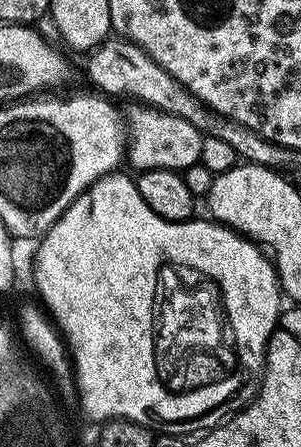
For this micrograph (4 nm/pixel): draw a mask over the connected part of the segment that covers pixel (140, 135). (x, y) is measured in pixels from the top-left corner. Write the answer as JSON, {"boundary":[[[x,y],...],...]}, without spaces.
{"boundary":[[[131,105],[125,111],[125,131],[129,136],[125,159],[128,164],[131,162],[135,166],[136,172],[169,169],[181,173],[189,165],[199,162],[201,157],[201,145],[205,138],[203,132],[197,130],[189,121],[158,111],[156,107]]]}

